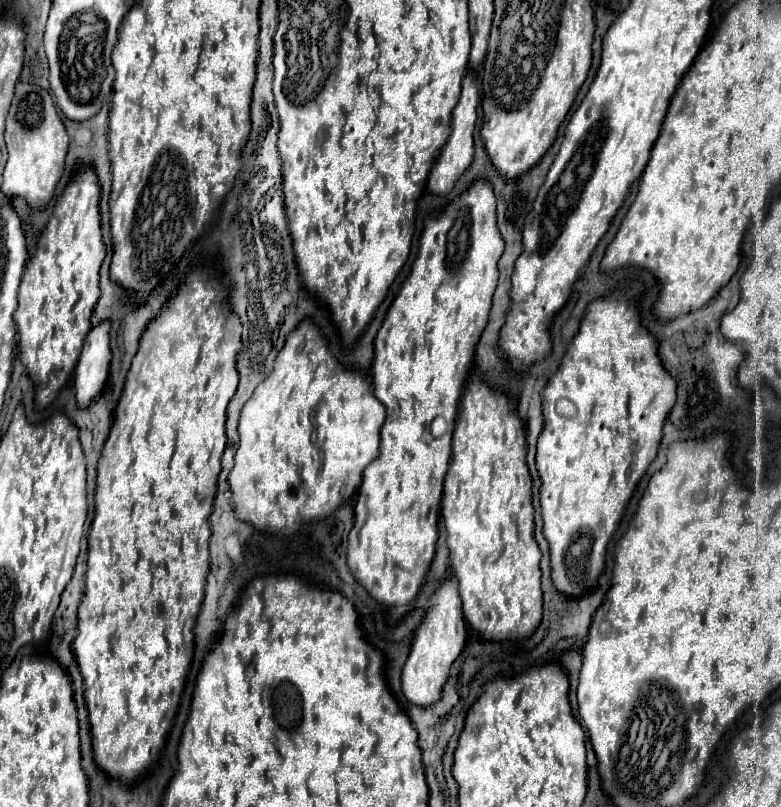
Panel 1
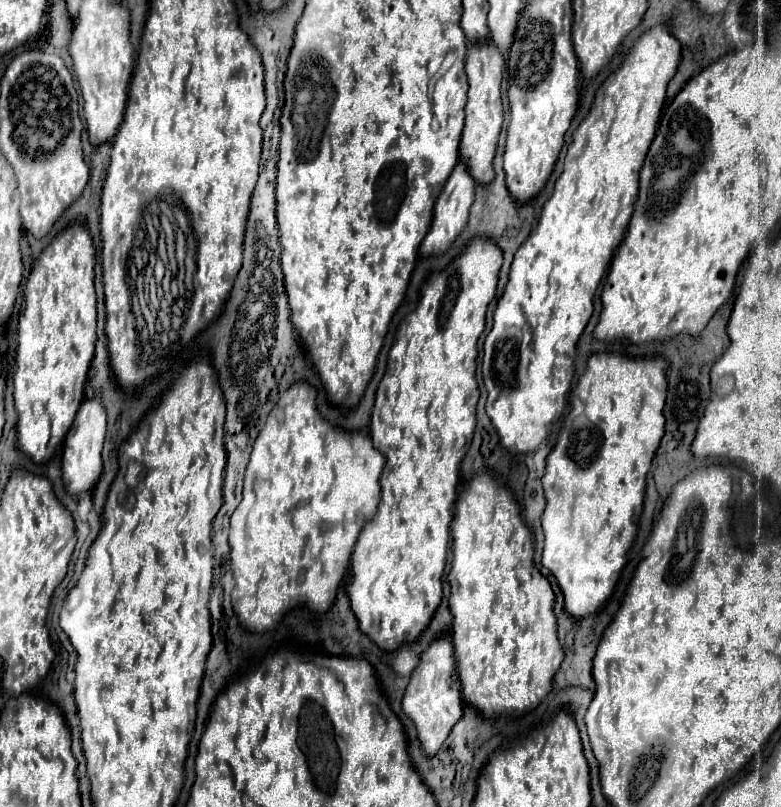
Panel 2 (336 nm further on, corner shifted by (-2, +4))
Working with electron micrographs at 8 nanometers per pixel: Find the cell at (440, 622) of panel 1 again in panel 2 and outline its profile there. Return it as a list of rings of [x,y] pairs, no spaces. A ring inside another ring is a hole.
[[[449,637],[435,639],[421,655],[417,669],[411,675],[411,681],[403,695],[403,711],[413,721],[417,737],[423,749],[423,755],[437,755],[443,741],[451,733],[451,727],[463,715],[463,697],[461,683],[457,679],[457,661],[453,655],[453,643]]]

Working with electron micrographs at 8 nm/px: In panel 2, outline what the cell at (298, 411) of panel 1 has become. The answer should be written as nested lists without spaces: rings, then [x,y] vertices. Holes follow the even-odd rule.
[[[295,383],[281,395],[253,443],[245,471],[243,499],[231,515],[229,545],[235,581],[231,605],[243,629],[251,633],[273,631],[283,615],[297,605],[313,613],[327,613],[331,609],[339,583],[349,567],[355,541],[363,525],[375,517],[383,467],[385,459],[373,447],[367,433],[345,433],[321,417],[315,407],[315,391],[307,383]]]

